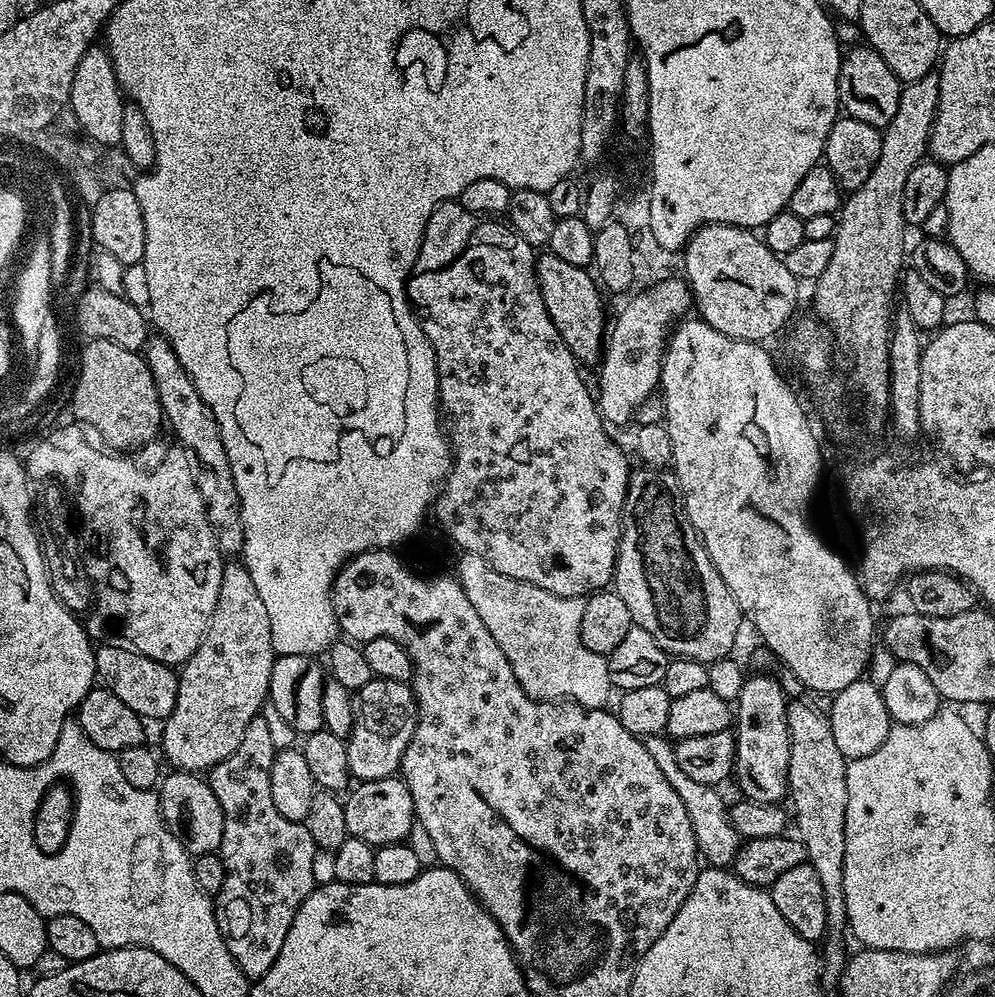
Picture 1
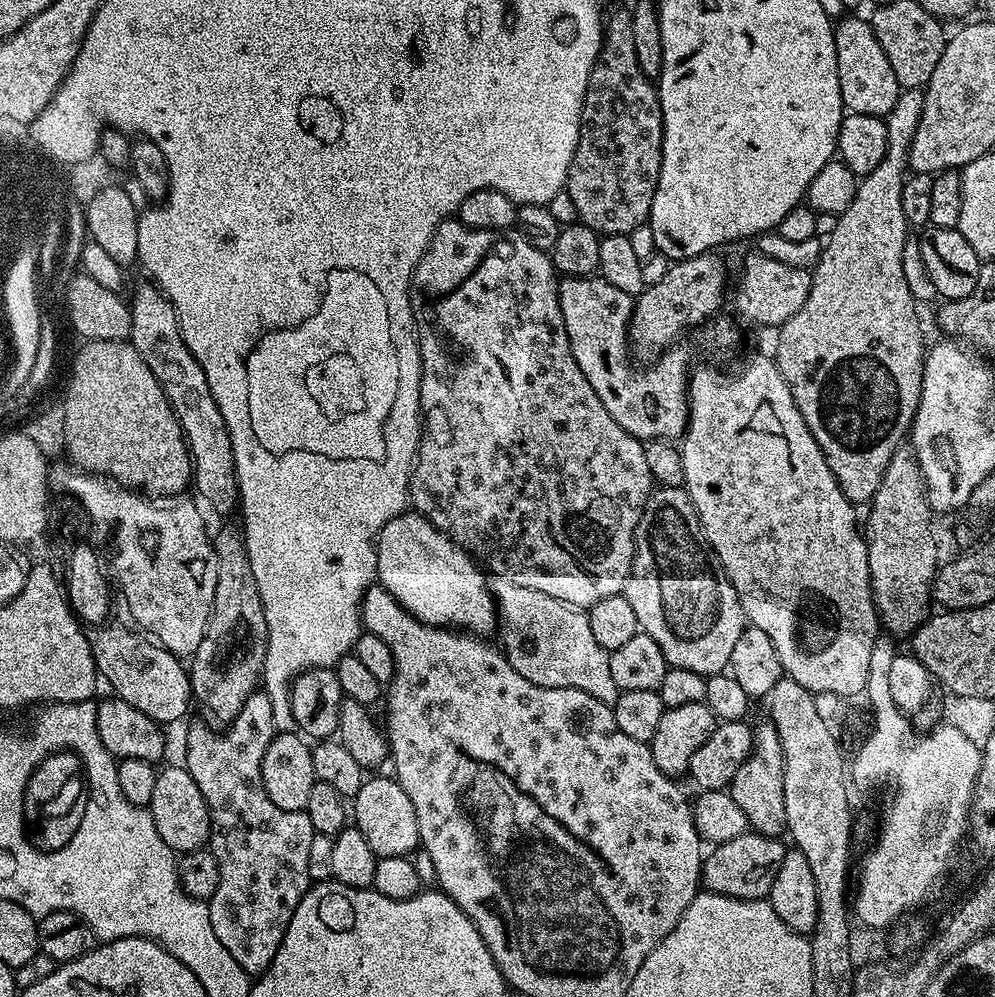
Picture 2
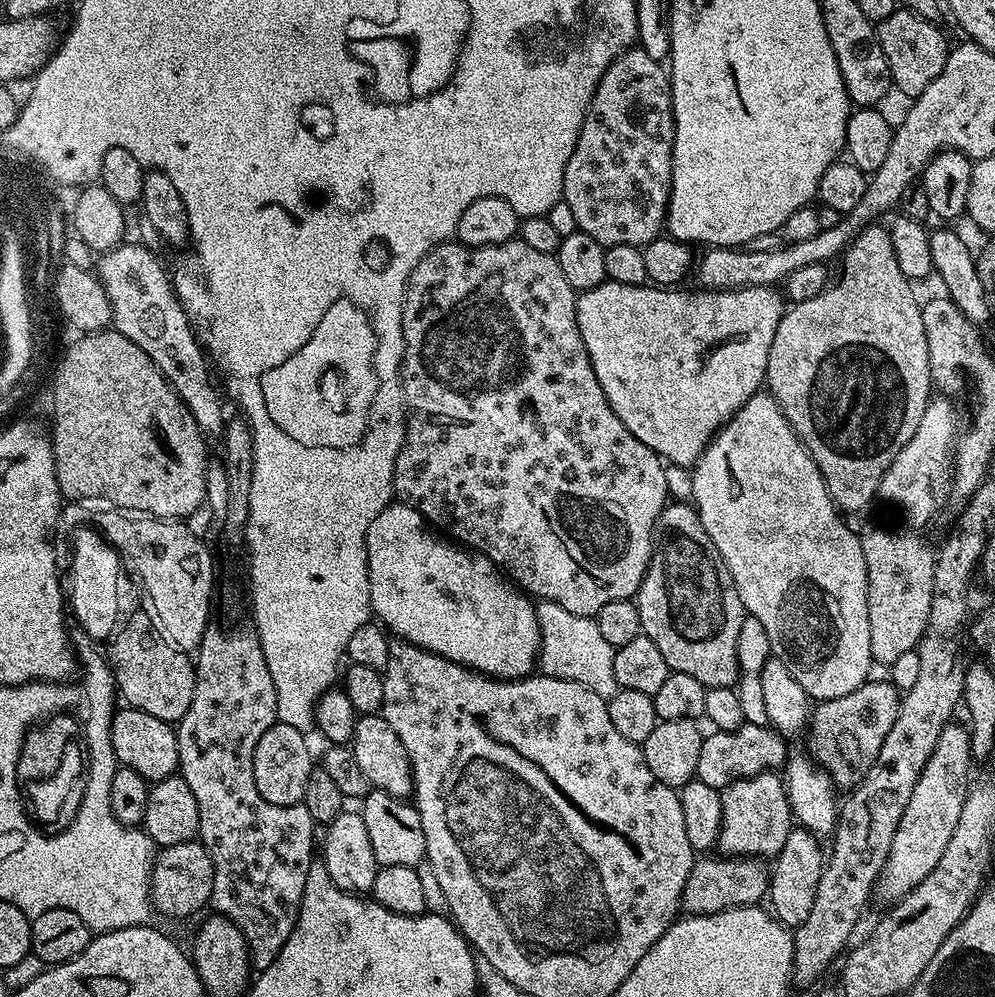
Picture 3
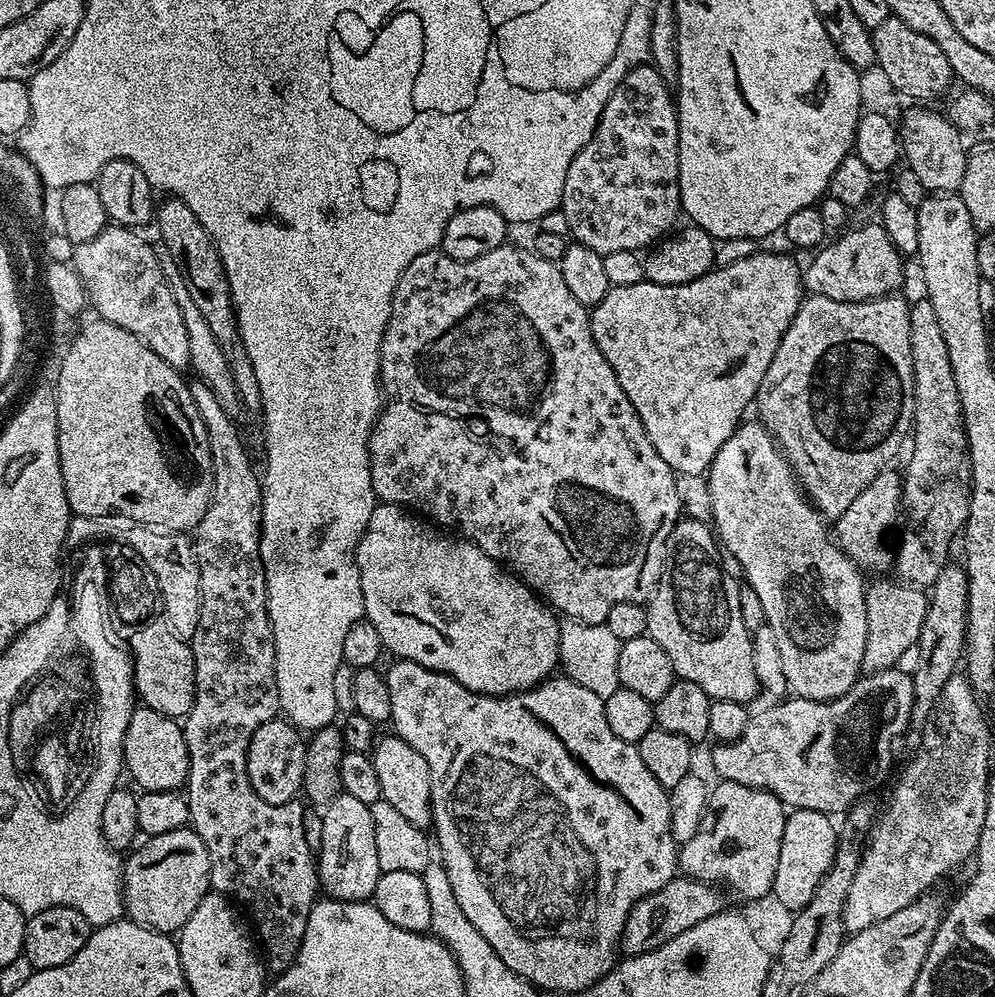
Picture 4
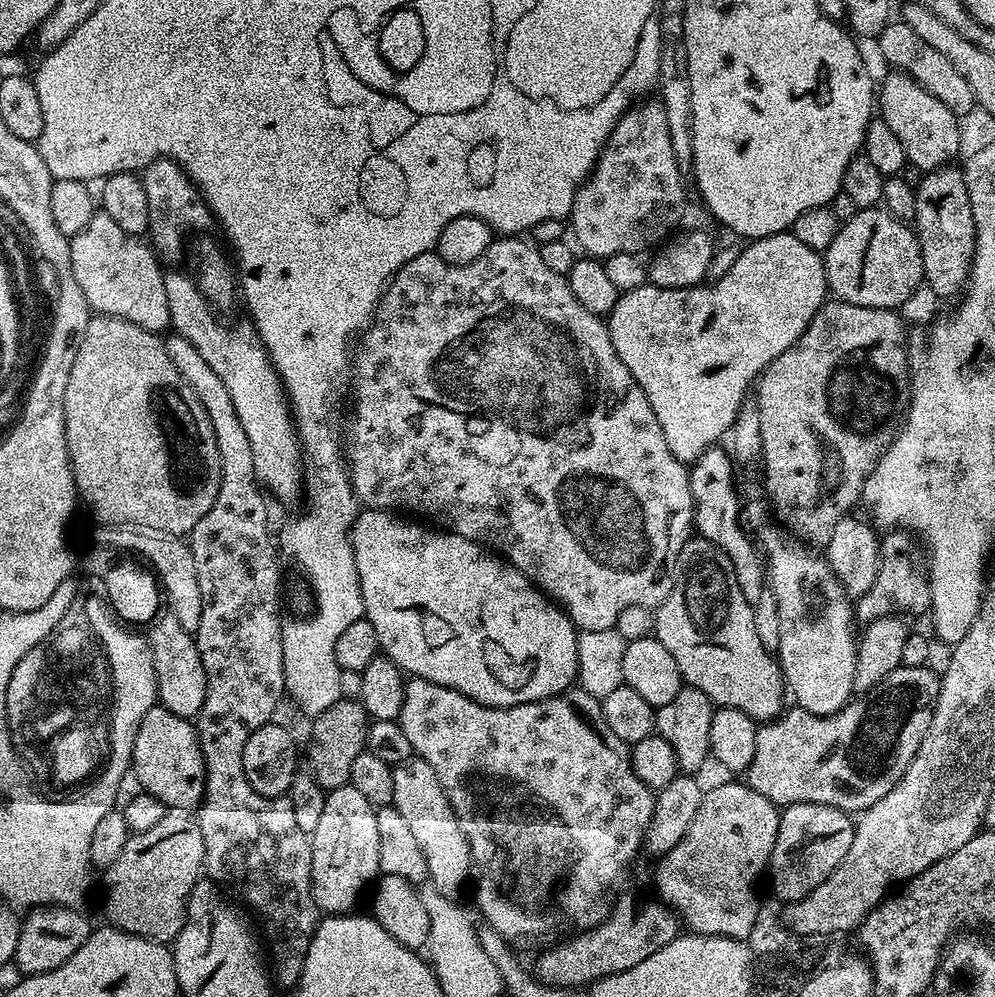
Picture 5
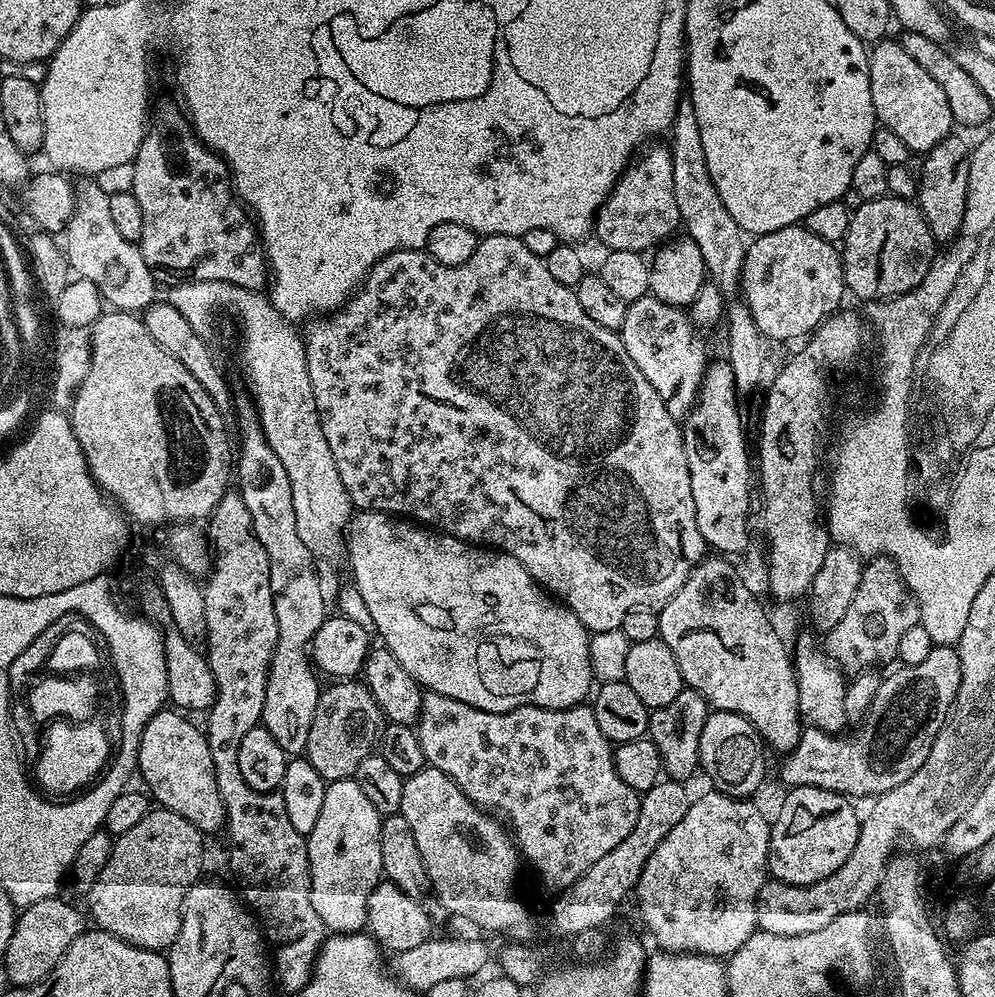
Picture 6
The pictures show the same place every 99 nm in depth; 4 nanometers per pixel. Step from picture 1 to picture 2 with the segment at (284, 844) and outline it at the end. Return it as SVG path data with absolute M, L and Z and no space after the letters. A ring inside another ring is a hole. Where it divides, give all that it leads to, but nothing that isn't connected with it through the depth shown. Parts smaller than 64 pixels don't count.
M257 690L253 692L250 698L246 698L242 710L238 710L238 714L223 730L217 730L211 723L203 723L189 726L188 733L184 736L184 760L182 760L182 764L183 767L188 769L190 778L194 778L194 782L198 782L198 790L202 790L202 798L206 798L206 806L210 814L210 826L212 827L210 851L212 857L218 862L218 874L220 875L218 886L214 890L212 898L207 901L210 910L210 922L214 926L214 934L218 934L218 942L222 942L222 946L226 946L226 950L230 950L230 954L234 954L234 962L238 962L238 966L242 966L242 970L246 970L249 977L256 978L270 966L270 962L286 934L286 926L290 926L290 918L294 918L294 910L298 906L298 902L302 902L302 898L309 890L308 863L312 860L312 839L314 839L312 823L307 811L282 810L278 806L274 806L274 802L270 802L270 794L266 794L266 786L262 782L262 758L266 754L266 746L270 746L273 736L277 733L274 726L274 710L270 706L270 698L267 692Z

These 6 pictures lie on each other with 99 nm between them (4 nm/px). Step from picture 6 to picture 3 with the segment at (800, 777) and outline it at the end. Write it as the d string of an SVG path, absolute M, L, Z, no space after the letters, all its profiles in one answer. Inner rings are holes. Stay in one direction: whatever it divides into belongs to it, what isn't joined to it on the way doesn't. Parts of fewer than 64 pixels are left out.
M869 679L858 690L842 694L842 698L826 700L815 705L807 729L808 748L812 760L820 765L833 785L840 790L851 790L864 781L866 770L878 758L890 726L898 718L901 693L887 679ZM745 722L729 732L709 731L702 742L702 754L698 754L695 779L723 790L727 784L736 780L745 780L769 770L779 769L790 755L790 748L784 744L787 744L785 737L768 724Z

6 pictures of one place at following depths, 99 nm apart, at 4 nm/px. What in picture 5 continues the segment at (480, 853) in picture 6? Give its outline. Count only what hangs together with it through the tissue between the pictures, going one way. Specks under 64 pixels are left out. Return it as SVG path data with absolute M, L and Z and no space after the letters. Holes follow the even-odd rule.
M413 758L406 764L395 765L392 769L394 778L394 798L391 807L402 814L402 818L410 825L410 831L422 855L426 857L428 880L442 894L453 898L459 897L464 883L470 880L473 871L472 855L468 849L468 839L460 830L456 813L452 811L450 802L434 774L434 770L425 760Z

